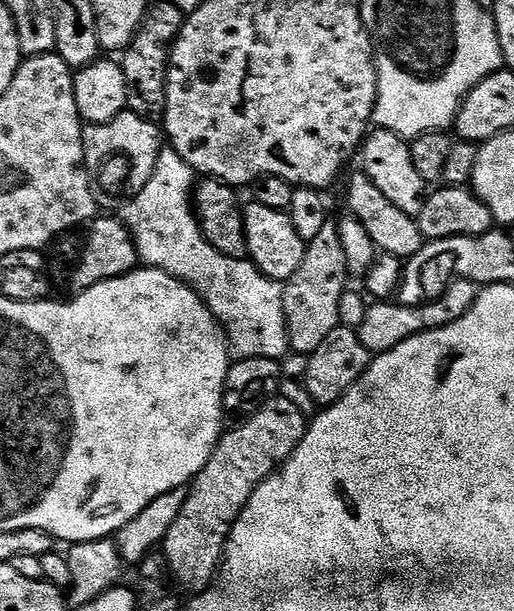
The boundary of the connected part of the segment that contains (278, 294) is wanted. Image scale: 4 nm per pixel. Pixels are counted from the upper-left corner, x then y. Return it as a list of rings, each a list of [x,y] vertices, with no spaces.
[[[167,147],[157,159],[153,179],[122,206],[121,220],[131,233],[146,268],[160,269],[185,281],[207,304],[207,310],[223,327],[229,349],[238,360],[264,357],[279,361],[291,344],[285,319],[283,285],[269,279],[251,260],[238,261],[221,255],[206,239],[193,208],[197,174],[181,155]]]

